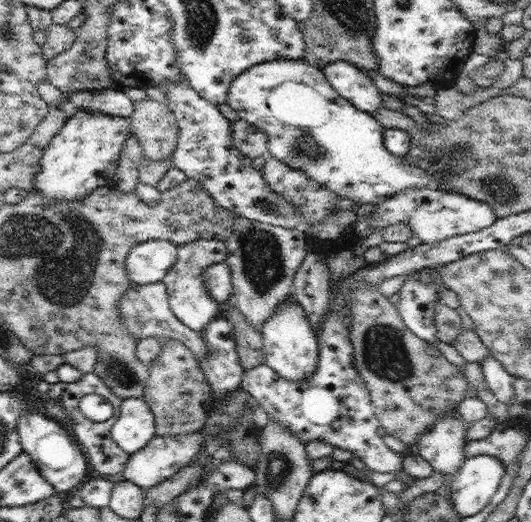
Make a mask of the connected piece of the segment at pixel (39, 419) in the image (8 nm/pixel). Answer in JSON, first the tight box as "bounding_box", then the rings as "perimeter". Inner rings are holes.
{"bounding_box":[16,410,87,492],"perimeter":[[[32,410],[20,415],[16,420],[16,431],[20,435],[20,445],[31,458],[38,472],[59,492],[68,492],[78,483],[86,481],[87,459],[76,437],[65,426],[49,420],[44,415]]]}

